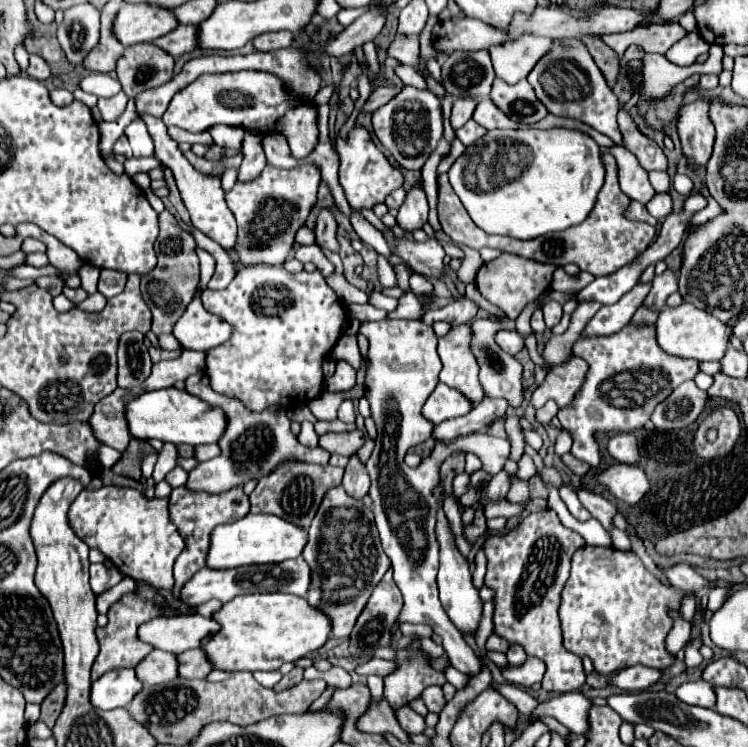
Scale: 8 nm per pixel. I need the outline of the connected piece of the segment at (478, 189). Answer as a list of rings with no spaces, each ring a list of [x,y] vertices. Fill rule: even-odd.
[[[522,127],[488,131],[480,141],[466,147],[448,171],[448,177],[452,189],[480,229],[514,239],[536,239],[544,233],[580,225],[596,203],[596,195],[604,185],[604,173],[600,147],[588,133],[566,127]]]

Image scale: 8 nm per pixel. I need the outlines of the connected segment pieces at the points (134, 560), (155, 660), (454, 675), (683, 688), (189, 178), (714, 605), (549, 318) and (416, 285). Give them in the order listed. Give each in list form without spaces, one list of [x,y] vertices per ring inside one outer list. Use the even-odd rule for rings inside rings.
[[[104,485],[94,491],[82,489],[82,493],[70,505],[68,519],[76,535],[88,547],[102,551],[122,575],[144,579],[154,587],[172,589],[172,565],[184,549],[184,541],[170,519],[168,497],[148,499],[144,493],[132,487],[116,485]]]
[[[154,649],[152,653],[148,653],[148,657],[144,657],[144,661],[140,661],[140,665],[134,667],[134,671],[138,681],[142,681],[144,685],[158,685],[172,681],[178,675],[176,667],[178,665],[174,653]]]
[[[452,666],[449,667],[444,674],[446,680],[451,683],[457,690],[463,689],[469,682],[469,679],[465,674],[461,673]]]
[[[692,681],[684,683],[676,689],[676,697],[688,705],[698,705],[698,707],[716,707],[716,693],[706,681]]]
[[[144,115],[142,119],[144,119],[144,123],[148,127],[148,133],[152,135],[154,145],[156,145],[154,157],[158,161],[162,161],[172,171],[176,187],[178,187],[178,191],[182,195],[182,201],[184,201],[184,205],[186,205],[186,209],[190,213],[192,225],[196,229],[200,229],[204,235],[208,235],[212,241],[216,241],[218,245],[222,245],[224,249],[232,251],[232,245],[236,245],[236,219],[232,217],[232,211],[228,209],[228,205],[224,201],[224,189],[222,189],[222,183],[220,183],[222,177],[202,175],[192,165],[188,165],[188,161],[184,159],[184,155],[178,151],[178,143],[168,137],[166,127],[164,127],[164,123],[158,117]]]
[[[718,587],[718,589],[710,591],[710,593],[708,593],[708,609],[716,611],[716,609],[724,603],[724,599],[726,599],[726,591],[728,591],[728,587]]]
[[[548,299],[548,301],[544,301],[542,311],[544,311],[546,327],[550,327],[550,329],[552,329],[554,325],[558,325],[558,323],[560,323],[560,317],[562,317],[562,305],[560,305],[560,303],[556,303],[556,301]]]
[[[412,275],[410,277],[410,289],[416,293],[416,295],[426,295],[433,292],[433,285],[426,281],[422,275]]]

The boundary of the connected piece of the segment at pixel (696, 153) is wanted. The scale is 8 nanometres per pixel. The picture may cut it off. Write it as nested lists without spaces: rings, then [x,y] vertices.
[[[706,99],[688,103],[680,109],[680,121],[676,125],[684,157],[698,167],[708,163],[714,143],[714,125],[708,117],[708,109],[710,103]]]

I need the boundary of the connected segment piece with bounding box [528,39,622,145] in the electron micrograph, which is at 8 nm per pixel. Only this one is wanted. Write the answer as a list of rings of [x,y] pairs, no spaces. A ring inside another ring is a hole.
[[[558,39],[560,45],[568,45],[568,49],[554,45],[554,49],[544,55],[532,73],[528,75],[528,83],[536,91],[536,97],[542,101],[542,105],[558,117],[576,119],[580,123],[590,125],[592,129],[608,135],[616,145],[622,143],[616,115],[620,109],[620,103],[612,89],[608,87],[602,71],[596,67],[594,59],[588,57],[584,43],[578,39]]]

